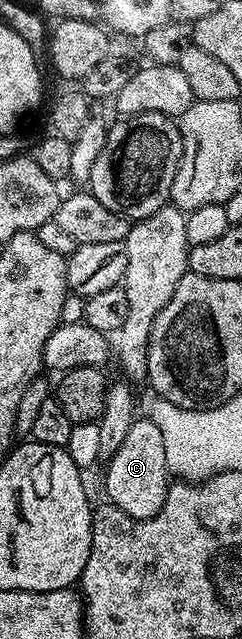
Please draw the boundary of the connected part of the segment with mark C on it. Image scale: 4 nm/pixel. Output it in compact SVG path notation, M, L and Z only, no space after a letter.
M139 417L133 425L129 425L129 434L121 449L113 453L106 467L103 483L111 498L108 499L110 506L121 509L134 519L152 519L159 512L167 496L169 472L165 461L165 444L161 442L161 429L153 425L151 418Z

